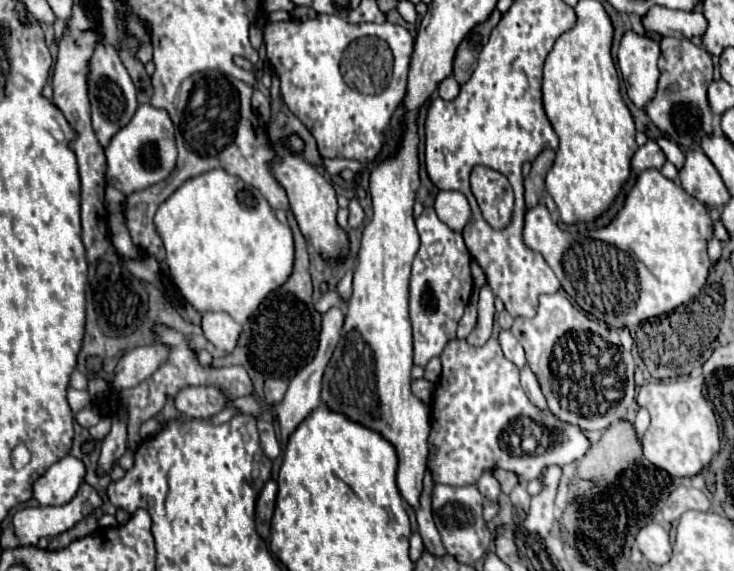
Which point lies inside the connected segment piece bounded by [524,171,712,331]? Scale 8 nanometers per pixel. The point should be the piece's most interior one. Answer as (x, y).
(651, 258)

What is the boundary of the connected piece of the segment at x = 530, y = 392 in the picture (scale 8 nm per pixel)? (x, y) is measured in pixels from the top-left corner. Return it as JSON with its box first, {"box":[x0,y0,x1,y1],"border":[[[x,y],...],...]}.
{"box":[520,365,548,409],"border":[[[528,365],[524,369],[520,369],[520,381],[522,381],[522,389],[526,391],[528,399],[538,407],[538,409],[548,409],[548,403],[546,403],[546,397],[542,395],[540,387],[538,387],[538,381],[534,377],[534,373],[528,369]]]}

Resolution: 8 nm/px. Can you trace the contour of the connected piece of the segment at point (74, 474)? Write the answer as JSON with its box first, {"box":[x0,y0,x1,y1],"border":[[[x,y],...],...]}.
{"box":[32,455,84,505],"border":[[[66,455],[34,481],[32,495],[40,505],[68,503],[76,495],[84,473],[84,463],[72,455]]]}

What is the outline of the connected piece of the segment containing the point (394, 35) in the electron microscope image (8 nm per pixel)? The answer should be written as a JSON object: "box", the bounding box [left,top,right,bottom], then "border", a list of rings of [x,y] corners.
{"box":[264,15,414,165],"border":[[[318,15],[316,19],[306,19],[306,21],[282,21],[282,23],[268,23],[264,29],[264,43],[266,43],[266,51],[268,51],[268,61],[272,63],[276,75],[280,77],[280,89],[282,89],[282,97],[284,103],[288,105],[288,109],[306,125],[306,129],[314,135],[316,143],[318,143],[318,153],[322,157],[344,157],[344,159],[356,159],[362,165],[372,163],[384,143],[384,129],[390,123],[392,113],[398,109],[404,93],[406,93],[406,73],[408,73],[408,57],[412,53],[412,43],[414,37],[410,35],[408,29],[404,29],[402,25],[394,25],[390,21],[384,21],[382,25],[376,23],[346,23],[344,19],[336,17],[336,15]]]}

